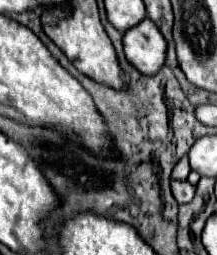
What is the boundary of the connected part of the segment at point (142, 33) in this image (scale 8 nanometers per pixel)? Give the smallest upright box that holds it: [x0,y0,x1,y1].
[123,18,167,76]

